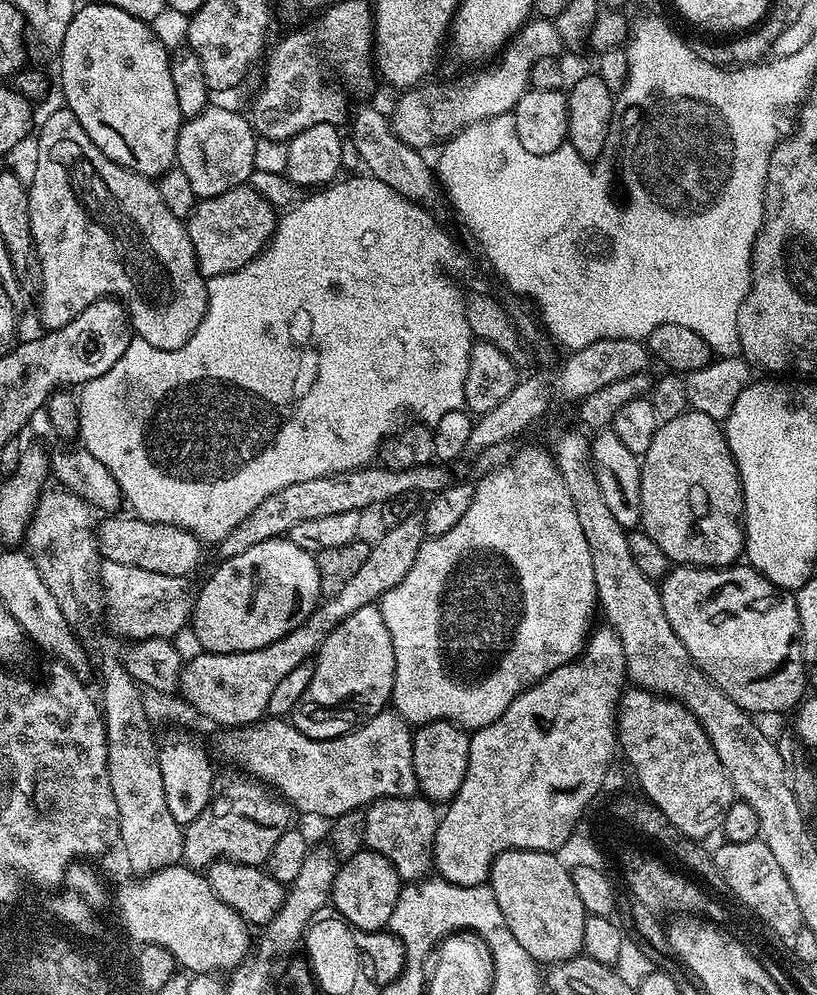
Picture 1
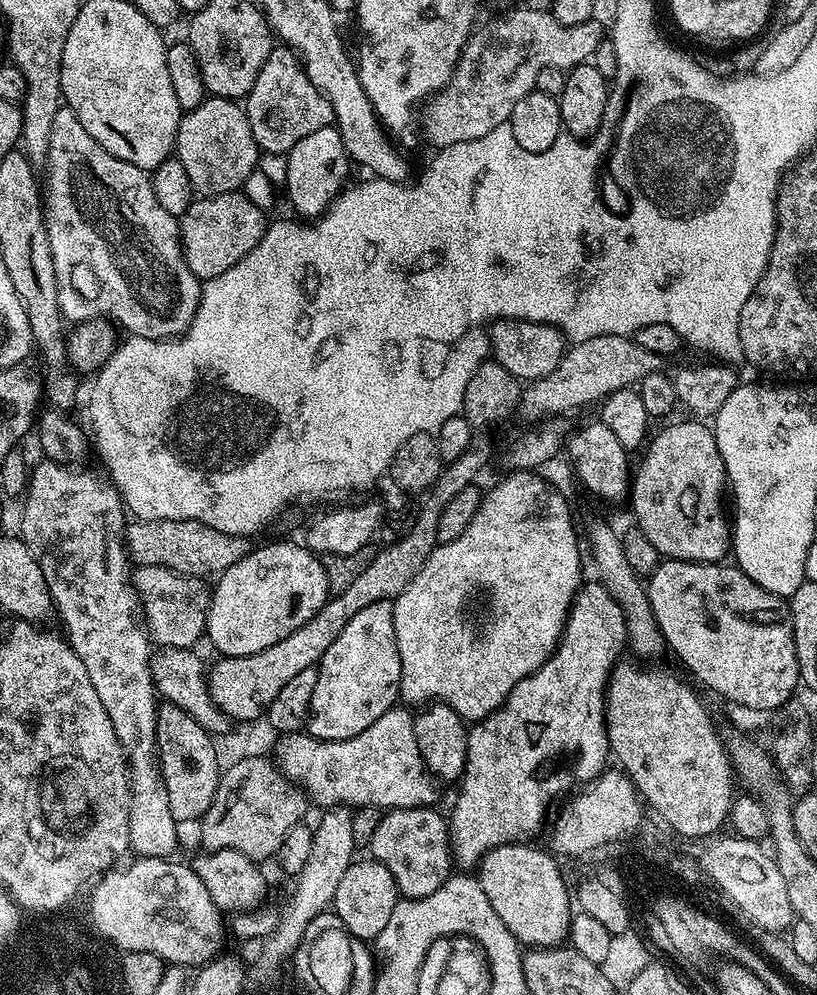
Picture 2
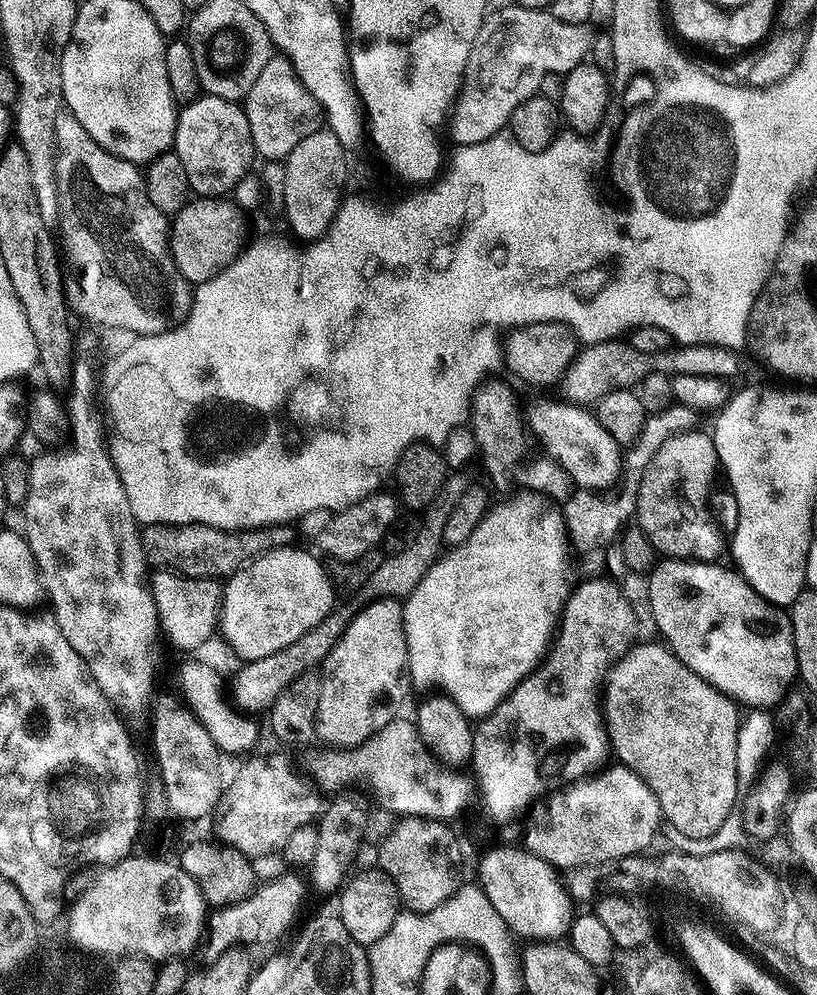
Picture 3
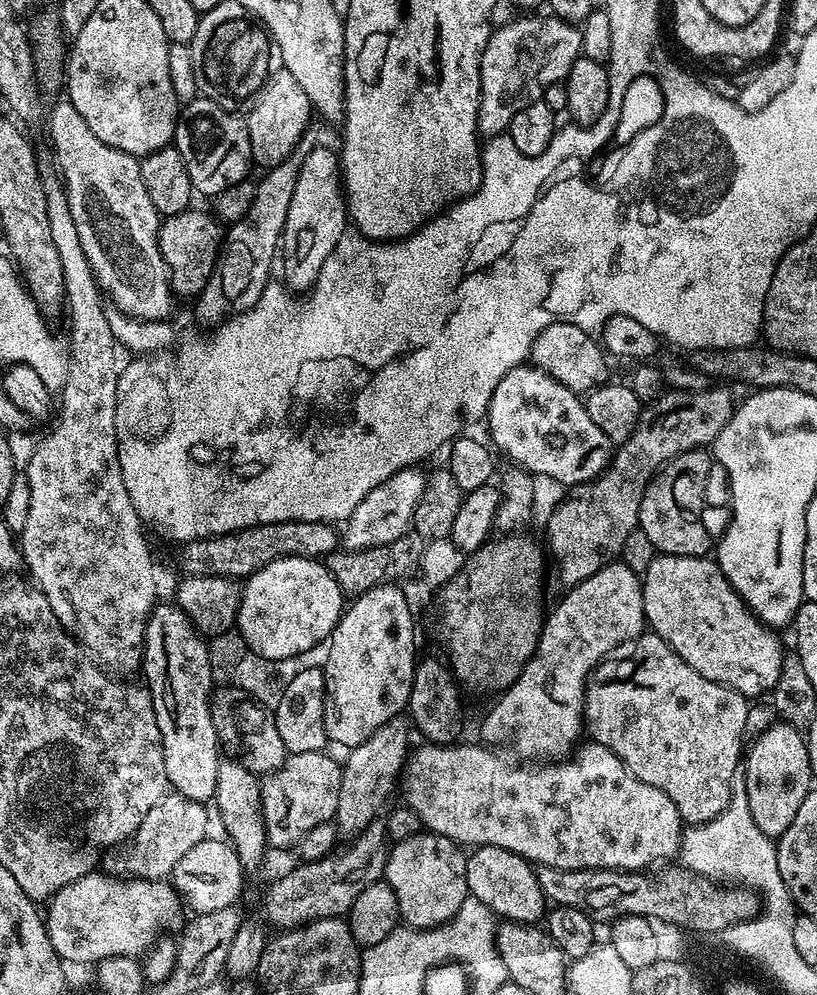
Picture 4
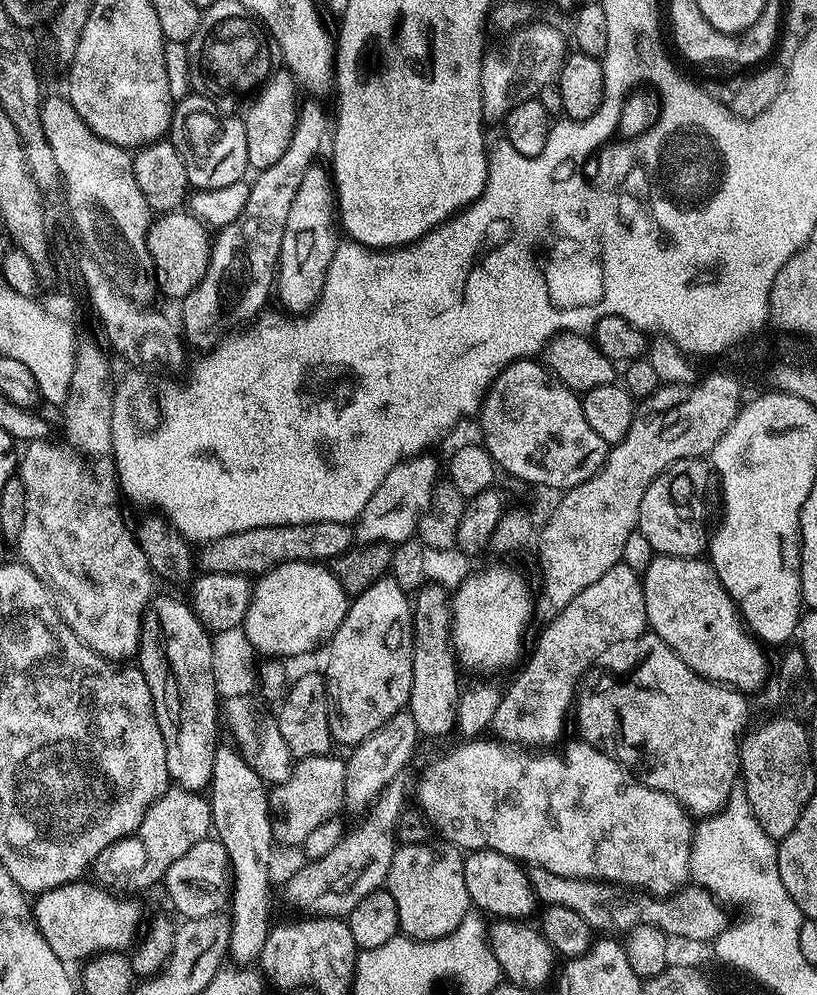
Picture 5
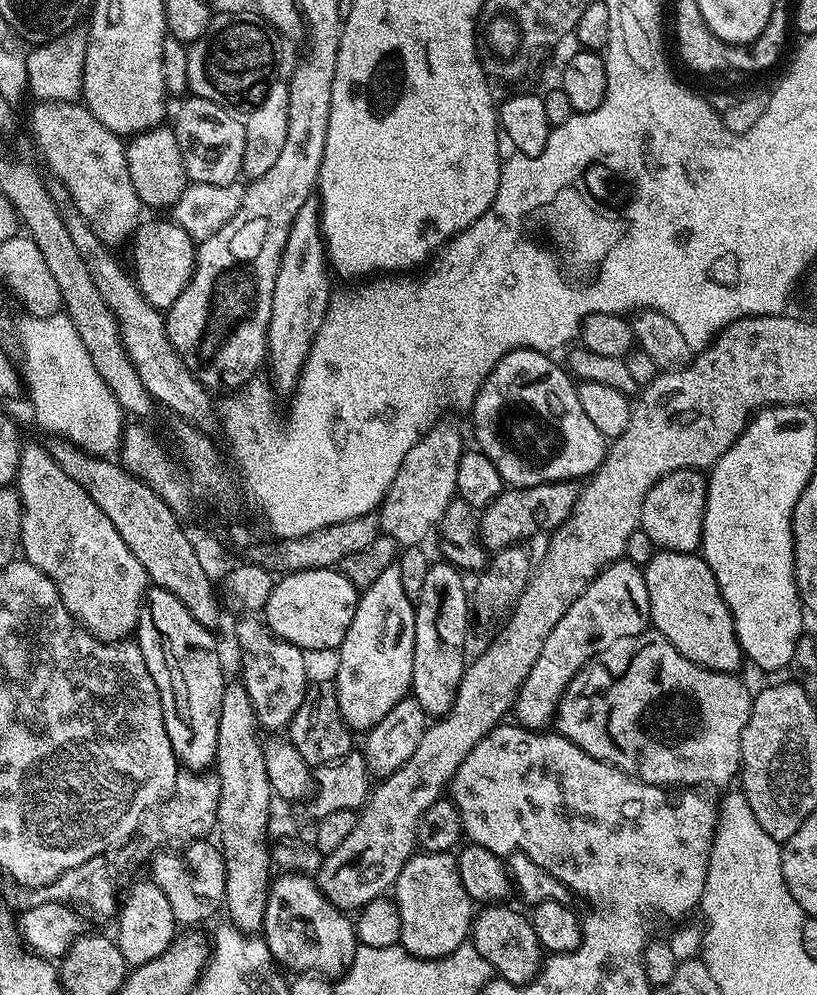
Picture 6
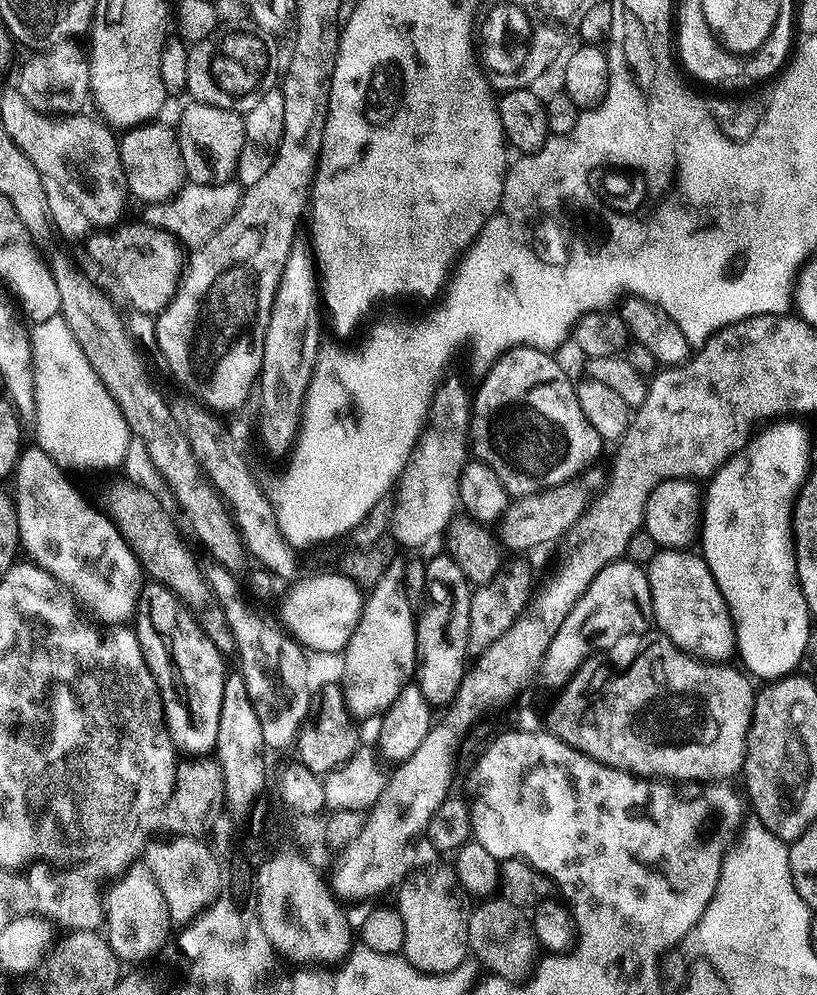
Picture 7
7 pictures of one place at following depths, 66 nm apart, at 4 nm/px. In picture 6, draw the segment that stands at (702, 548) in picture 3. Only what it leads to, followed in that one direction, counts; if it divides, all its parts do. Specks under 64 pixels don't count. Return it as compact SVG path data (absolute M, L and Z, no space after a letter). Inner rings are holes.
M695 468L674 470L660 479L646 494L642 502L639 531L650 534L657 549L665 552L695 553L701 547L704 538L704 507L708 501L708 482L703 471Z

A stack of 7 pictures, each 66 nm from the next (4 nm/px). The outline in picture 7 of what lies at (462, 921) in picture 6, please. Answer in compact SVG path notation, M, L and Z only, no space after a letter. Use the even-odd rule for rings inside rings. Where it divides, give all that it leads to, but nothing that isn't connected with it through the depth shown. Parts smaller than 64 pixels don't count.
M432 864L421 872L415 872L398 888L398 907L402 926L406 926L402 955L419 972L449 972L465 959L468 952L468 912L464 908L466 893L460 887L455 867Z

